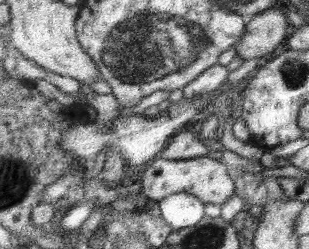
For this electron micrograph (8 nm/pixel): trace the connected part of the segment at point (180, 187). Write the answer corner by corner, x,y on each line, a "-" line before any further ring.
207,156
185,160
158,157
147,164
139,182
143,185
143,191
156,202
160,202
175,193
185,192
197,196
203,203
222,207
237,192
236,181
229,177
230,168
221,163
220,160

